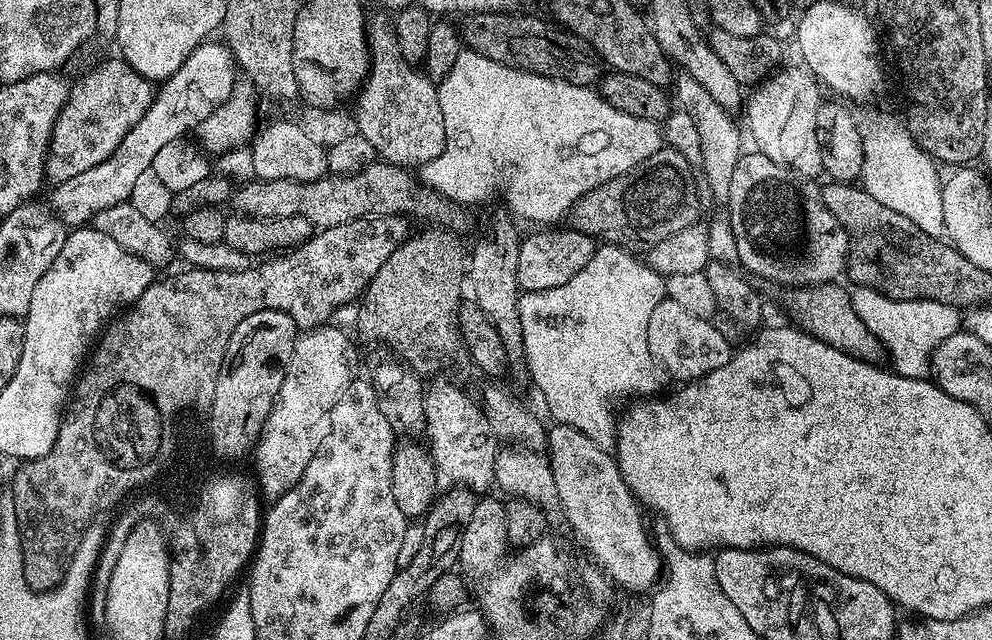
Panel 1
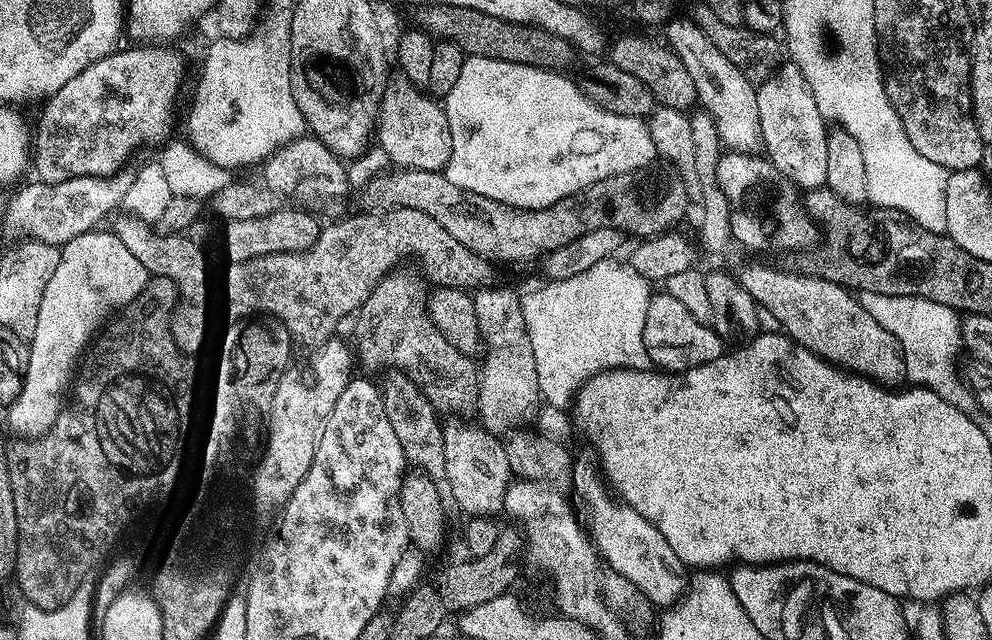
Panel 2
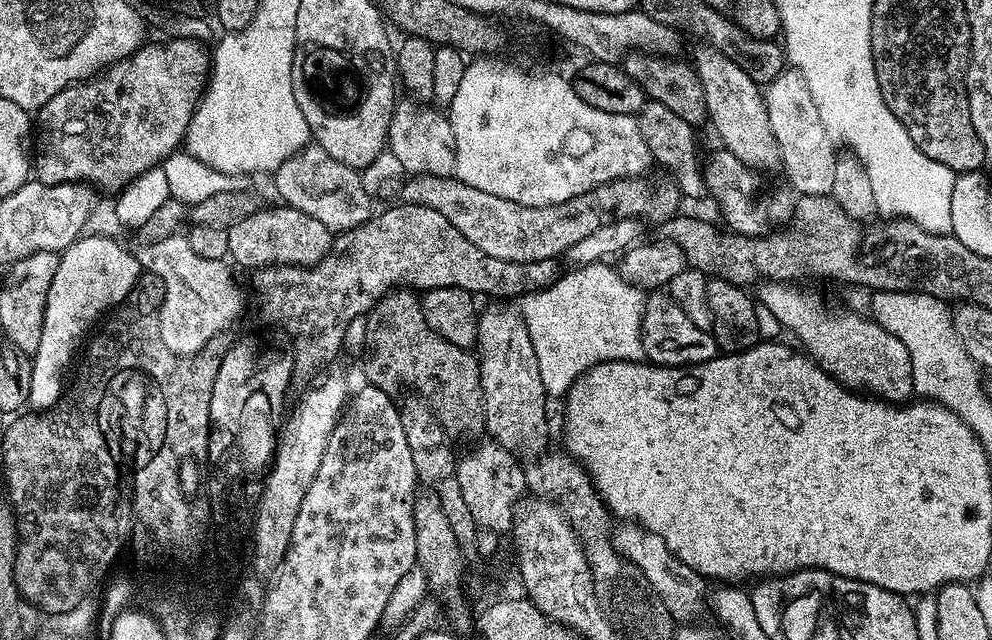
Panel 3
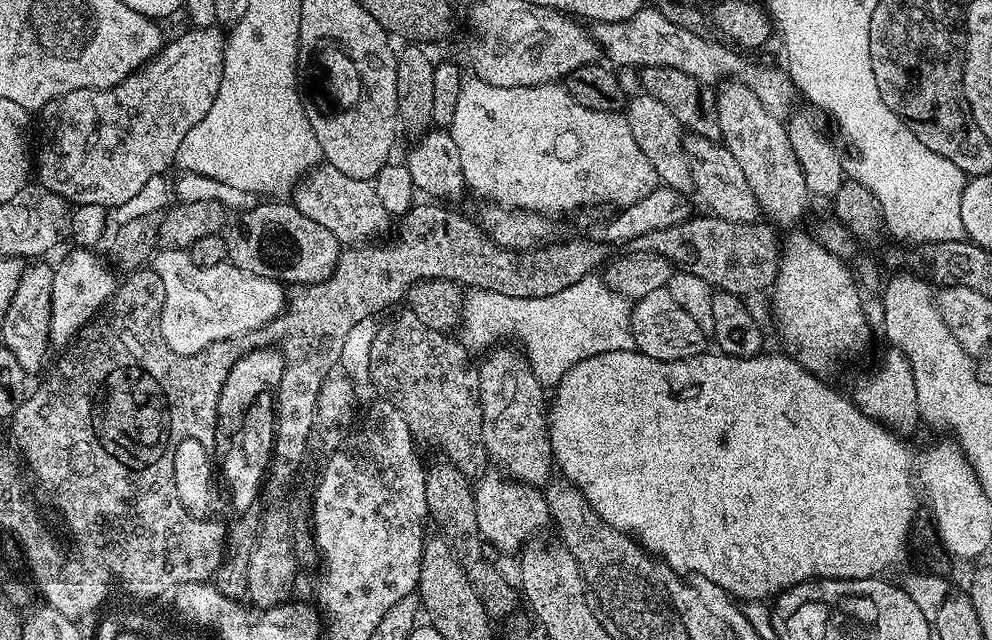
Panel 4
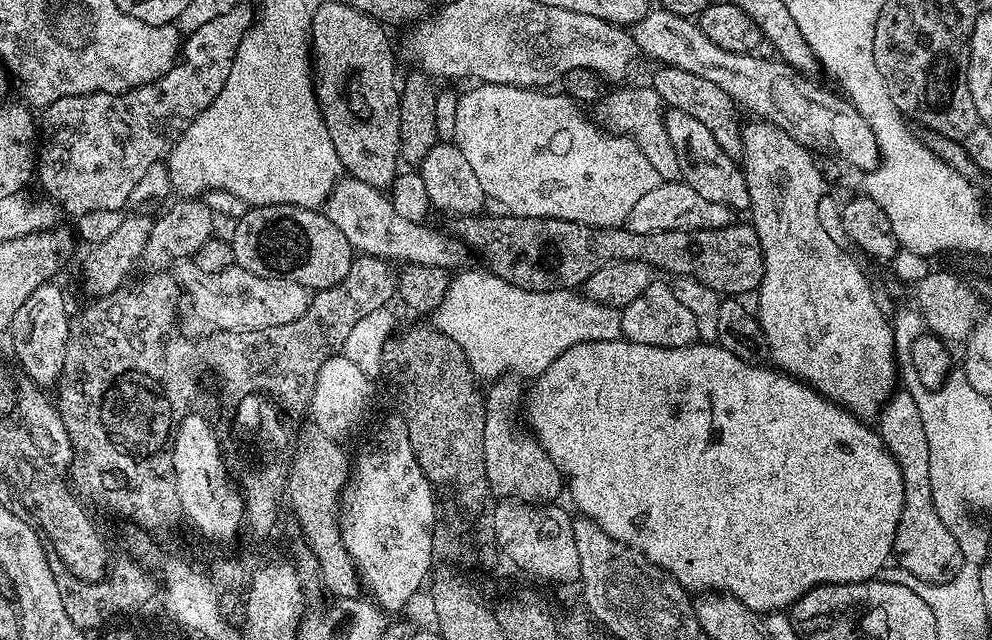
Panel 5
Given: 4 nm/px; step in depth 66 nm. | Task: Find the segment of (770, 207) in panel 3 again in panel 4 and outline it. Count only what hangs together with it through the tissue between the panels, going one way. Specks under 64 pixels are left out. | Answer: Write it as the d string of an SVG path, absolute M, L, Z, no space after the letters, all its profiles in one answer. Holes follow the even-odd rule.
M688 134L684 138L686 158L690 162L690 172L694 174L695 195L704 199L708 207L705 209L711 215L721 216L730 222L753 223L761 215L760 203L756 201L750 182L746 182L746 174L742 174L742 166L738 166L734 154L730 154L723 143L708 139L707 135L697 134Z

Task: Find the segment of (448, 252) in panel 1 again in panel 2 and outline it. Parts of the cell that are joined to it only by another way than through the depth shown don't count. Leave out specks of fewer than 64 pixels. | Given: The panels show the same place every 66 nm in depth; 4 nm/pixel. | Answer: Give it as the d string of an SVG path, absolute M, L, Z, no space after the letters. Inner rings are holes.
M393 270L374 286L370 298L355 313L354 352L368 368L404 372L426 394L437 413L468 414L480 402L480 374L475 359L459 352L444 337L428 312L430 288L419 271Z

